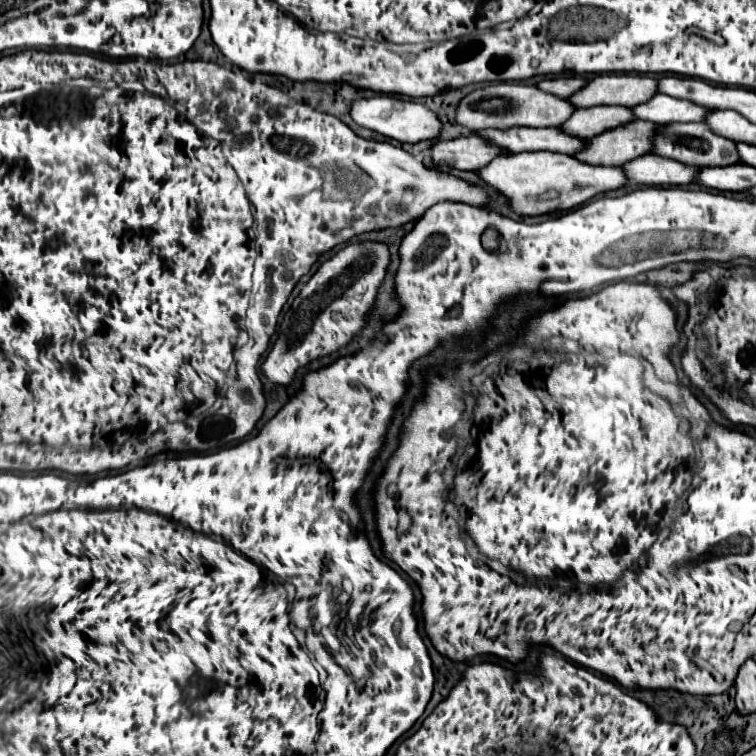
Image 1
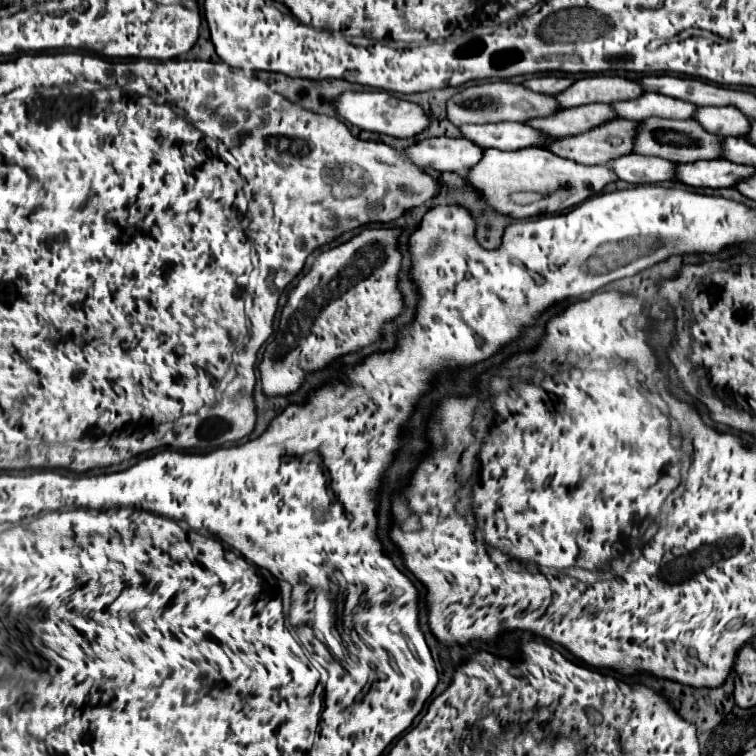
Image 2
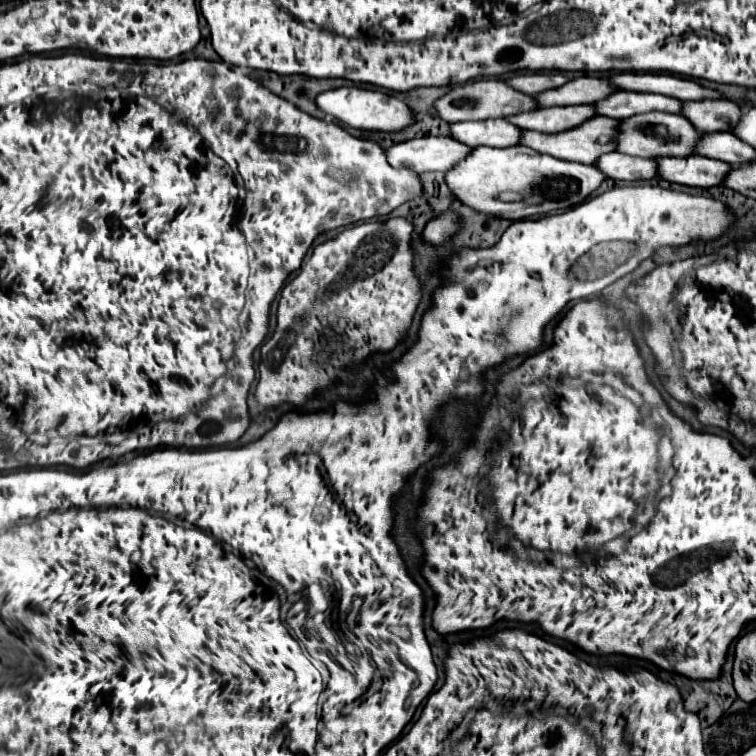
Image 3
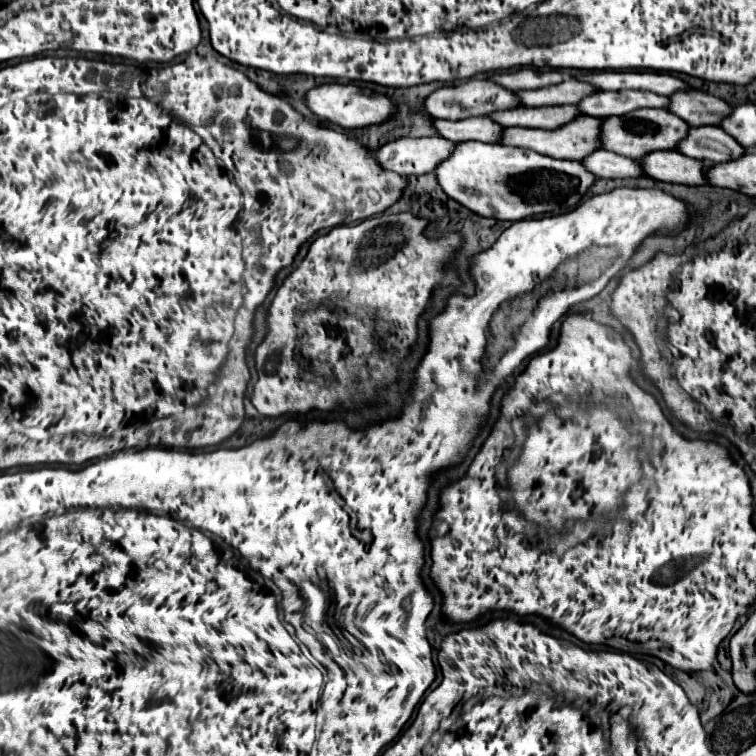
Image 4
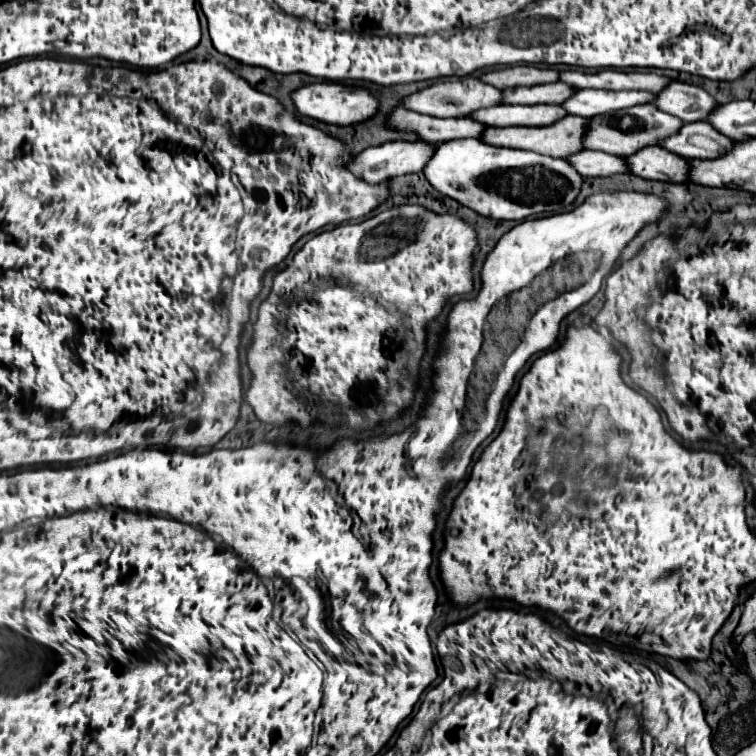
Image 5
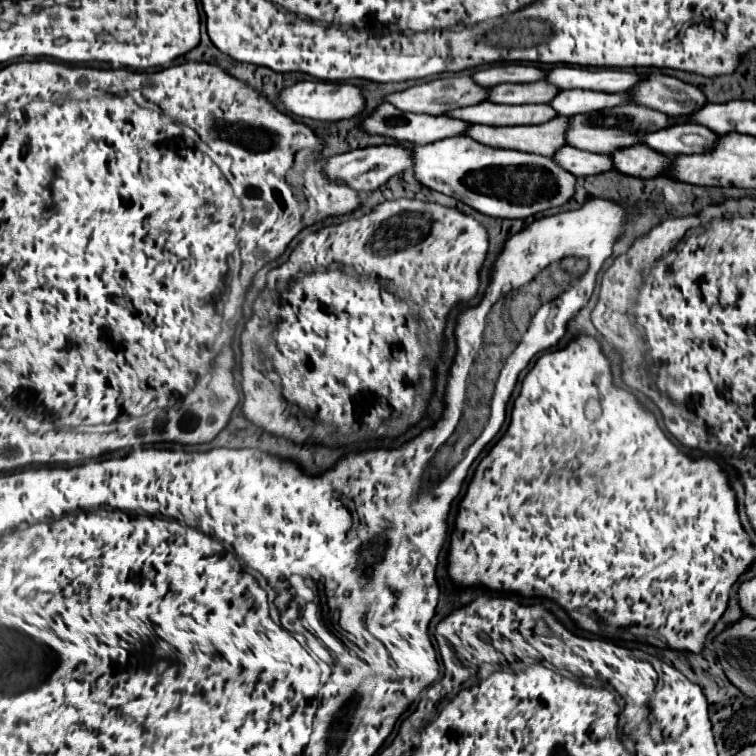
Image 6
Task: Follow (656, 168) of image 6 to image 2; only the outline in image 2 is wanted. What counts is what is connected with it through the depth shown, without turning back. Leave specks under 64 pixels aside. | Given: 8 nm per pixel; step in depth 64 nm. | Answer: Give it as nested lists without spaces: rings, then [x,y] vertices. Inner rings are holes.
[[[696,160],[674,164],[678,182],[692,188],[732,188],[734,182],[752,174],[752,166],[740,166],[728,160]]]

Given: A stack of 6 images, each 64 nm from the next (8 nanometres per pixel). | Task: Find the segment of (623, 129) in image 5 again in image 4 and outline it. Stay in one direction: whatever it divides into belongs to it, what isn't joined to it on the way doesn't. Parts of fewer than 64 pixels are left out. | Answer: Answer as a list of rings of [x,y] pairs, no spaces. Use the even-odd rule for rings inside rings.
[[[640,108],[640,110],[632,110],[624,116],[608,116],[602,120],[600,124],[600,146],[604,150],[616,152],[620,156],[628,156],[632,160],[640,160],[644,154],[652,152],[652,150],[672,150],[676,148],[676,144],[684,138],[684,134],[688,132],[688,124],[674,116],[668,110],[660,110],[660,108]]]

